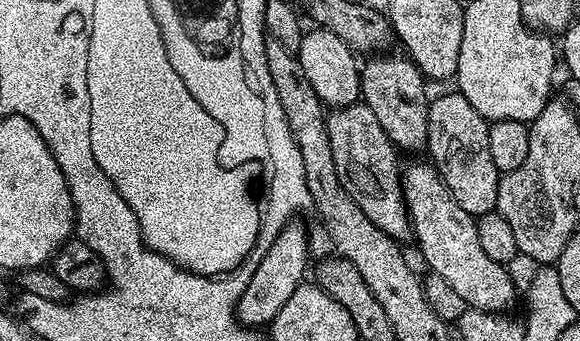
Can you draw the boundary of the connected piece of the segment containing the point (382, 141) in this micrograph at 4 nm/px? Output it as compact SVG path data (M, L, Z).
M357 103L331 110L327 114L327 118L330 153L334 155L334 171L338 171L338 179L342 183L342 187L346 187L350 199L354 199L354 203L358 203L362 215L366 215L366 219L370 219L370 223L374 223L374 227L378 227L378 231L382 231L397 243L404 243L407 237L409 240L410 218L408 205L404 202L402 165L401 162L396 162L398 150L386 135L386 131L382 131L382 126L379 125L374 111L370 111L370 107L366 107L362 103Z

